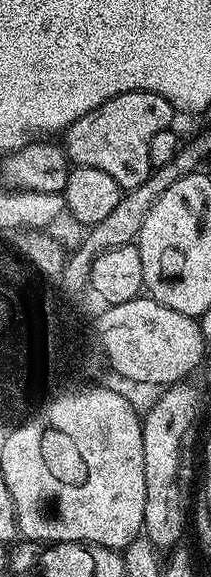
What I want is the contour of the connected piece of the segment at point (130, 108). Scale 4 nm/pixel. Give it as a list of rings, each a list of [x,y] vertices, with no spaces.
[[[133,90],[117,94],[112,100],[100,104],[100,108],[92,108],[88,116],[80,116],[80,120],[66,127],[66,157],[74,166],[100,168],[100,172],[108,172],[108,176],[112,176],[123,191],[131,190],[148,180],[152,172],[148,160],[152,136],[171,129],[175,125],[174,117],[174,105],[164,100],[164,96],[156,96],[156,92]]]

